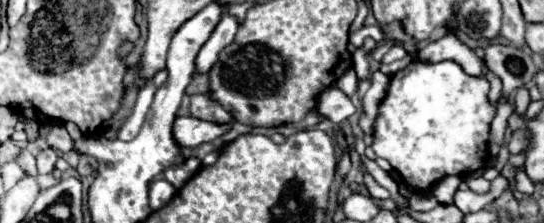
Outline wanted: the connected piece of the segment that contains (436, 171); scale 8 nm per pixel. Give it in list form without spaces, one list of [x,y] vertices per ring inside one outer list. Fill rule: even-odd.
[[[451,60],[427,64],[427,62],[411,62],[405,70],[399,70],[391,76],[389,90],[379,104],[379,114],[375,120],[373,134],[373,152],[391,162],[391,166],[399,172],[403,182],[419,192],[431,190],[437,180],[443,176],[455,174],[465,176],[487,164],[489,152],[489,124],[495,116],[495,106],[487,100],[489,82],[487,78],[473,78],[463,72],[463,68]]]

